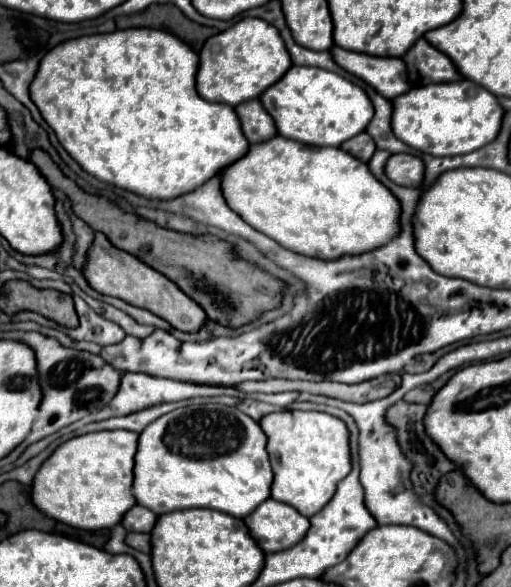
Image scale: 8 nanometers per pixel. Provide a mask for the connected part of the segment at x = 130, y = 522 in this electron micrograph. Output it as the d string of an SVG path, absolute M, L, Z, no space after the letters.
M133 505L121 519L121 525L127 529L127 531L139 531L139 533L149 533L153 529L157 521L157 515L153 511L149 511L147 507L143 505Z

